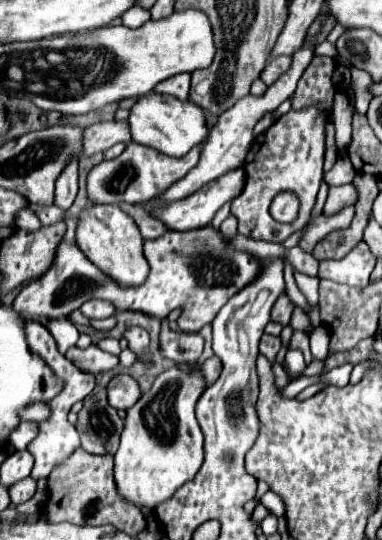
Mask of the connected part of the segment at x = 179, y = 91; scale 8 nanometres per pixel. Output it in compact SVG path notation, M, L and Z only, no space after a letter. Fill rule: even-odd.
M175 75L175 79L165 79L163 83L159 83L159 87L155 87L155 93L171 95L185 101L189 97L189 81L191 75Z

